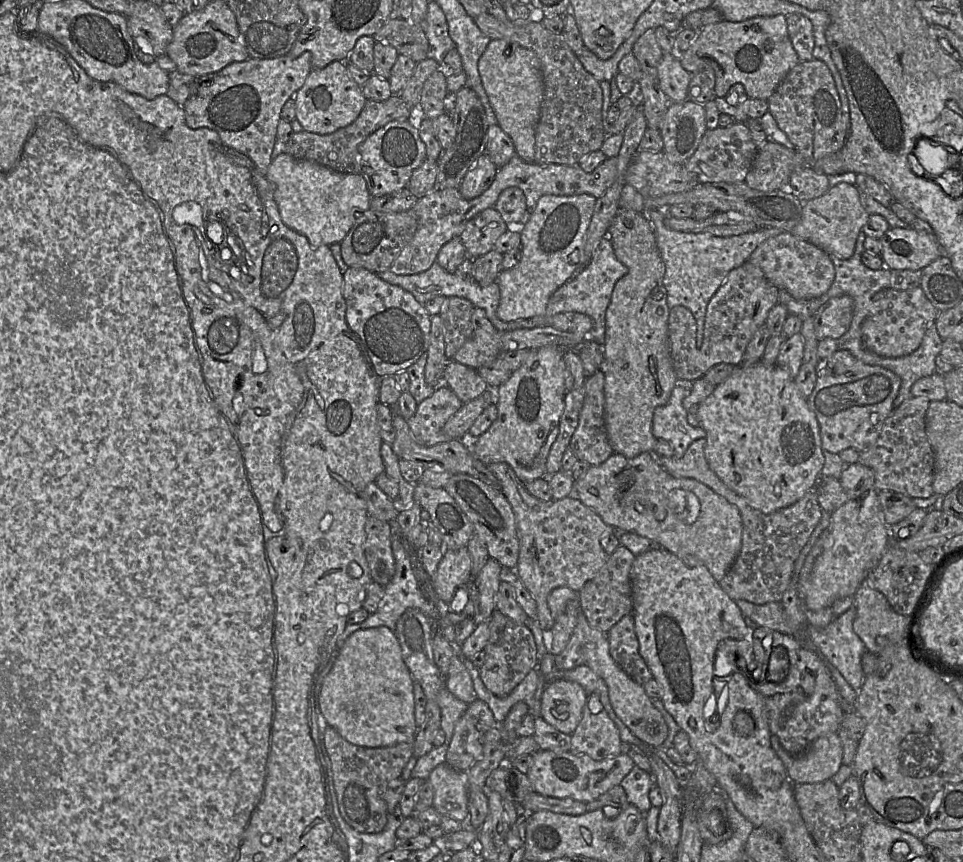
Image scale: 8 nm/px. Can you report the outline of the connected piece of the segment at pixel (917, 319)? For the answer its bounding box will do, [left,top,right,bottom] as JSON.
[861,288,939,358]

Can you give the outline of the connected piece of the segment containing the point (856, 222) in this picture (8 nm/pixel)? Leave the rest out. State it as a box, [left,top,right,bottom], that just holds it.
[790,182,869,260]

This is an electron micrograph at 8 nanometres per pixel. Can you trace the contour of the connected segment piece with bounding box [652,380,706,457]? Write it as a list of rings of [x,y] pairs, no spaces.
[[[677,382],[669,401],[654,410],[652,433],[657,439],[668,441],[674,448],[676,457],[681,457],[692,442],[706,438],[706,431],[693,427],[687,421],[688,410],[683,406],[683,399],[690,392],[692,382]]]

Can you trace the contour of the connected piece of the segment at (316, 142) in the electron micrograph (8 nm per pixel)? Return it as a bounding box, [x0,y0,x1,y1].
[285,94,417,174]

